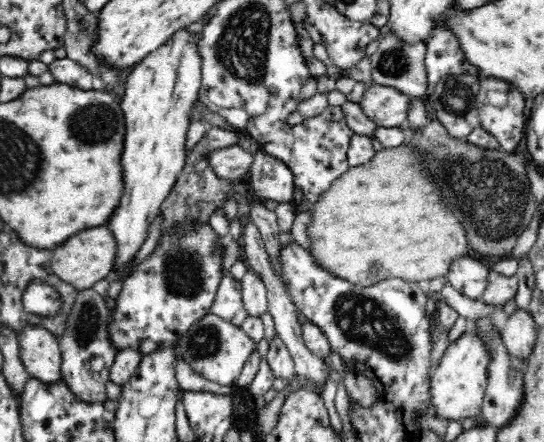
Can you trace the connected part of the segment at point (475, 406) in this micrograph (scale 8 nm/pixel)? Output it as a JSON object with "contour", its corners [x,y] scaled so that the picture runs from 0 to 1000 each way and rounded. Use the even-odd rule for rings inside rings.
{"contour":[[[873,749],[857,756],[822,783],[800,844],[792,848],[792,914],[818,955],[846,952],[860,962],[862,950],[886,934],[895,871],[895,826],[901,803],[895,783],[881,769]]]}

